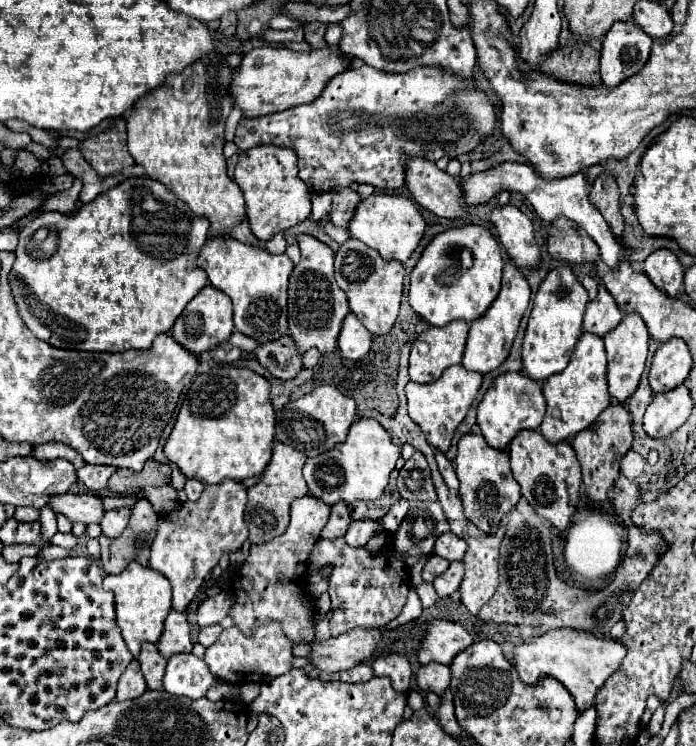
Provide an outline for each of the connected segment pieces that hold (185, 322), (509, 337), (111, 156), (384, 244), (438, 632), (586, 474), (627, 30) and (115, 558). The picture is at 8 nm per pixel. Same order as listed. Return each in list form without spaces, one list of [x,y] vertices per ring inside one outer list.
[[[206,285],[182,311],[182,315],[176,319],[174,327],[170,329],[170,335],[182,345],[186,347],[186,351],[190,351],[192,355],[200,355],[204,351],[210,351],[212,347],[216,347],[218,343],[226,341],[234,331],[234,323],[232,323],[232,301],[228,299],[228,295],[220,293],[218,289],[214,289],[212,285]]]
[[[508,261],[504,265],[504,277],[502,277],[500,295],[490,305],[490,309],[484,313],[484,317],[470,323],[470,335],[468,335],[462,365],[468,371],[476,371],[476,373],[482,373],[482,375],[498,369],[504,363],[504,359],[508,357],[508,353],[510,353],[512,341],[514,341],[516,331],[520,327],[520,319],[522,319],[524,311],[528,309],[528,305],[530,305],[528,281],[520,273],[520,269],[516,269],[516,265],[512,261]]]
[[[116,117],[110,129],[82,141],[80,151],[100,177],[108,177],[116,171],[124,171],[134,165],[134,159],[126,145],[124,117]]]
[[[370,195],[368,199],[360,201],[348,231],[350,237],[360,239],[368,247],[376,249],[384,259],[396,259],[400,263],[406,263],[406,259],[414,253],[420,239],[424,237],[426,221],[422,213],[416,209],[416,205],[402,195]]]
[[[434,619],[426,625],[426,631],[420,637],[416,647],[418,661],[422,665],[436,661],[450,665],[454,655],[474,643],[472,635],[456,621],[448,619]]]
[[[612,403],[606,407],[600,417],[572,441],[576,457],[582,467],[586,495],[592,503],[602,503],[608,499],[608,491],[614,485],[614,479],[620,475],[620,459],[632,447],[632,423],[628,411],[620,403]]]
[[[628,21],[626,23],[614,23],[602,41],[602,53],[600,53],[602,83],[606,87],[618,87],[624,79],[628,79],[636,71],[640,71],[650,57],[650,47],[652,47],[652,39],[636,23],[628,23]]]
[[[138,499],[132,507],[130,523],[122,531],[120,537],[100,537],[102,547],[102,569],[110,575],[116,575],[124,571],[124,567],[130,561],[138,561],[140,565],[148,565],[150,557],[150,545],[156,535],[160,515],[152,509],[152,505],[146,499]]]

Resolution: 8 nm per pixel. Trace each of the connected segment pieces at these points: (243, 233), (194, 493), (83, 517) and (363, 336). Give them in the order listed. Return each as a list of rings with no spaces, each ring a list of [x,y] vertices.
[[[242,219],[242,223],[238,223],[238,227],[232,231],[234,235],[234,239],[238,239],[238,241],[242,241],[242,243],[258,243],[258,239],[252,235],[252,231],[250,231],[250,227],[248,227],[248,221],[246,219]]]
[[[188,479],[184,491],[186,491],[186,495],[188,495],[190,501],[196,501],[196,499],[200,499],[200,495],[204,491],[204,485],[200,481],[196,481],[196,479]]]
[[[70,493],[64,495],[52,495],[48,499],[48,507],[54,513],[66,515],[70,521],[82,521],[82,523],[100,523],[104,509],[102,499],[92,493]]]
[[[348,313],[342,325],[340,341],[338,341],[338,349],[342,357],[350,361],[358,361],[360,357],[364,357],[370,351],[370,345],[372,345],[372,335],[356,319],[354,313]]]

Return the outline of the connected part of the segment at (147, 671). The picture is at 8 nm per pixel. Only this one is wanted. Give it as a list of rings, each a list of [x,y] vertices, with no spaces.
[[[144,643],[144,647],[140,649],[140,655],[136,657],[136,661],[140,663],[140,669],[144,673],[148,689],[162,689],[166,659],[158,653],[158,647],[152,645],[152,643]]]

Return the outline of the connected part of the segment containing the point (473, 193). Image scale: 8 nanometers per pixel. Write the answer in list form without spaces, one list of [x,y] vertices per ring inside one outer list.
[[[504,163],[504,165],[498,165],[498,167],[490,169],[490,171],[476,173],[476,175],[470,175],[470,177],[462,179],[462,187],[464,187],[464,197],[466,197],[466,205],[468,207],[476,207],[480,203],[488,203],[502,189],[518,191],[518,193],[522,193],[534,205],[534,211],[544,221],[552,223],[560,215],[576,221],[594,239],[594,243],[598,245],[600,255],[602,255],[606,265],[616,267],[620,263],[620,259],[628,259],[630,251],[624,249],[624,245],[612,235],[612,231],[608,229],[608,223],[604,223],[604,217],[600,215],[600,211],[590,203],[590,199],[588,199],[588,181],[586,181],[586,177],[582,173],[576,173],[576,175],[564,177],[564,179],[546,181],[530,165],[524,165],[524,163]]]

